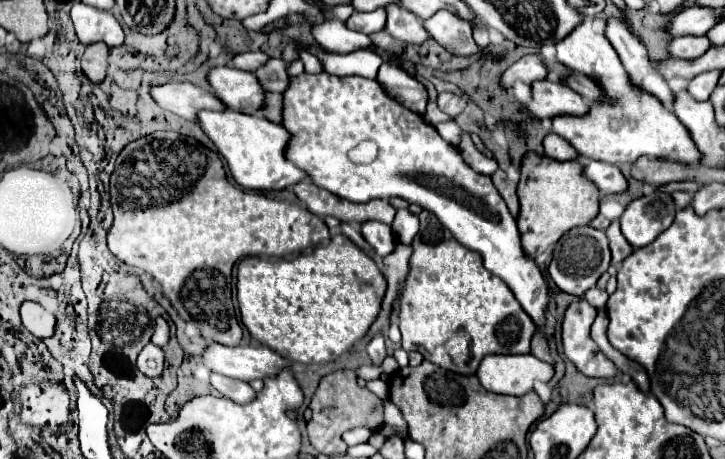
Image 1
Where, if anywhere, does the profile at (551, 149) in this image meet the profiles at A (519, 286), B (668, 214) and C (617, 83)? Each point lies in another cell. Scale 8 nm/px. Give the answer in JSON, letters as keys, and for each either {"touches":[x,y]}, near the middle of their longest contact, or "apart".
{"A":"apart","B":"apart","C":{"touches":[567,142]}}

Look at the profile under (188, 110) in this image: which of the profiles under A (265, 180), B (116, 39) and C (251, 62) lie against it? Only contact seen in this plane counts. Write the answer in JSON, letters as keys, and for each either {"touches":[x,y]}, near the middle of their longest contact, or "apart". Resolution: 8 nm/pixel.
{"A":{"touches":[208,110]},"B":"apart","C":"apart"}

